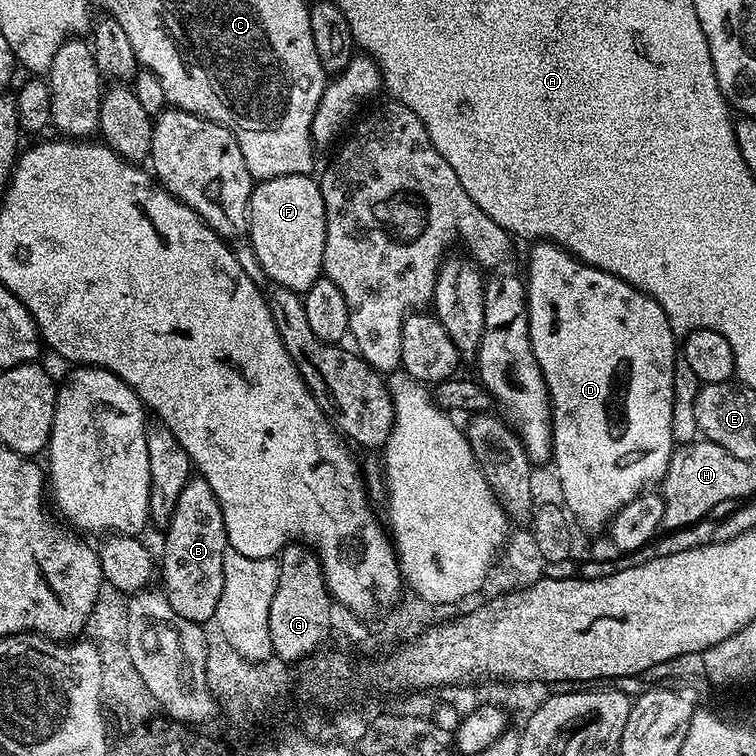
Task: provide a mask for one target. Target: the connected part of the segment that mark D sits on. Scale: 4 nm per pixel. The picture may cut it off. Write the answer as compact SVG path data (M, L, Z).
M536 242L531 245L532 253L528 256L528 276L526 275L526 299L528 301L528 337L532 343L532 353L538 362L538 366L542 370L542 378L546 382L546 390L548 391L548 402L552 405L552 455L551 459L556 460L556 476L560 479L560 492L564 495L562 504L565 509L574 517L575 523L581 524L584 528L589 528L590 531L596 532L599 528L607 529L611 525L612 518L617 516L623 510L624 505L632 501L641 492L645 491L649 486L655 482L663 481L664 475L668 472L668 463L674 451L674 441L672 438L672 401L676 399L674 394L674 370L676 369L676 361L678 359L678 336L672 331L670 322L666 318L666 314L662 310L662 306L658 306L658 302L654 298L647 296L645 292L640 292L630 282L626 282L622 278L618 278L614 274L610 274L600 267L595 268L589 264L584 264L577 260L575 256L560 248L557 244L551 242Z

